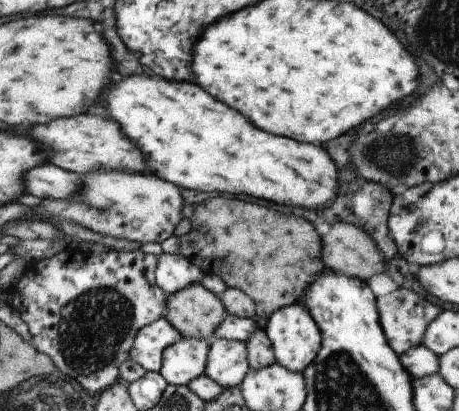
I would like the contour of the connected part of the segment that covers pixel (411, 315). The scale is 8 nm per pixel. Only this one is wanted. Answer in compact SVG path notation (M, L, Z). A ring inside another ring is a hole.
M397 288L386 295L376 296L375 301L382 334L387 345L396 355L401 355L409 348L420 345L428 323L434 321L434 317L442 313L440 307L405 288Z

